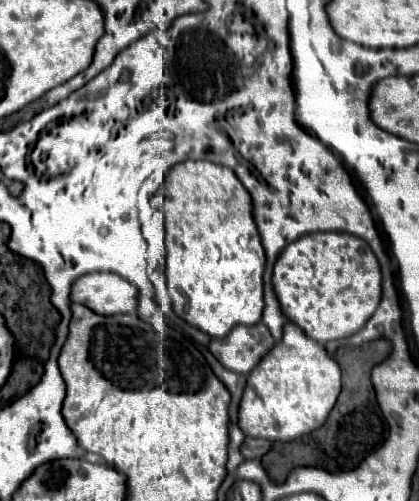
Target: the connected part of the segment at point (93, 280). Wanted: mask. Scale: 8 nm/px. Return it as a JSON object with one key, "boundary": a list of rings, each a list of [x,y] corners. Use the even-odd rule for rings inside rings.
{"boundary":[[[114,273],[82,275],[74,281],[70,299],[100,315],[136,311],[136,287]]]}

